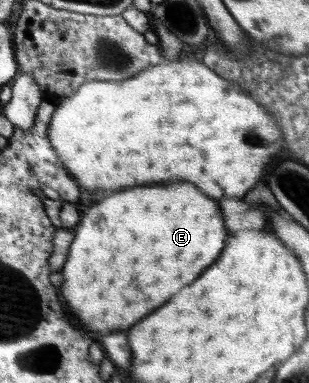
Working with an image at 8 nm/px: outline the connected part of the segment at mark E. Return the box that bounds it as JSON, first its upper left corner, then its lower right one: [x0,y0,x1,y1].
[60,182,227,338]

